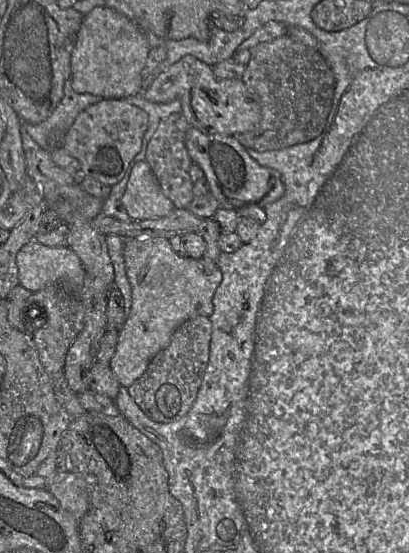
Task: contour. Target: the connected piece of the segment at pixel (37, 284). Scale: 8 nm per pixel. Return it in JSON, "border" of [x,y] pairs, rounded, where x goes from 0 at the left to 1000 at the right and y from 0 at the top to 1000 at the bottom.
{"border":[[[81,434],[44,454],[39,476],[46,515],[76,530],[127,514],[152,514],[176,530],[191,530],[203,519],[210,492],[188,459],[166,445],[120,447]]]}

